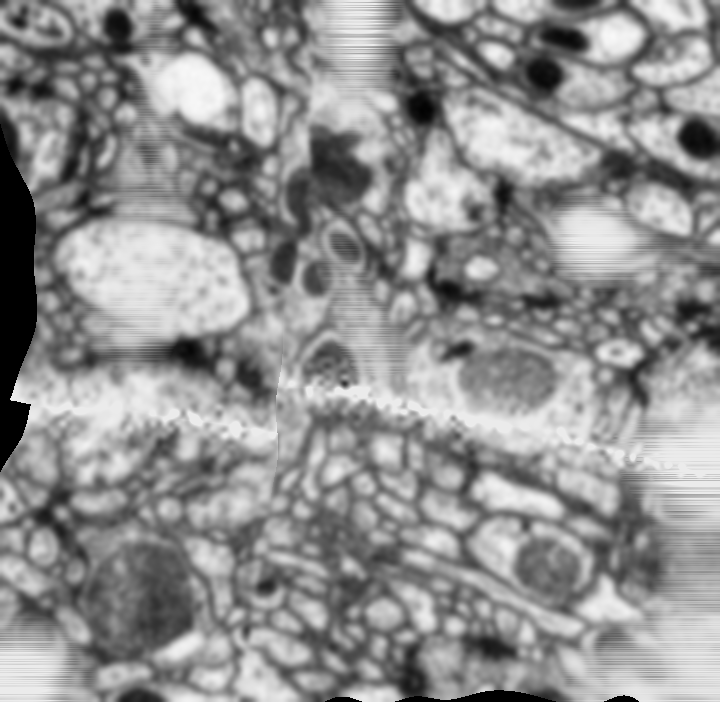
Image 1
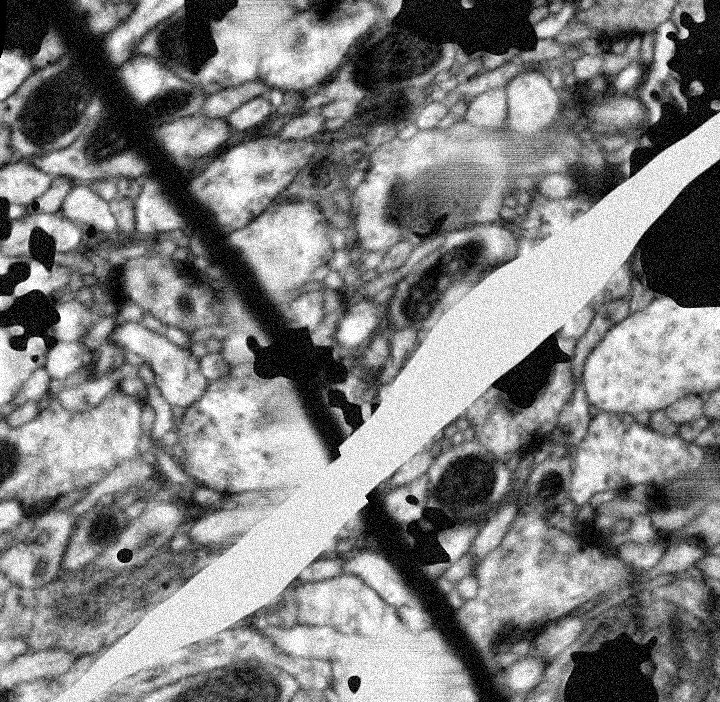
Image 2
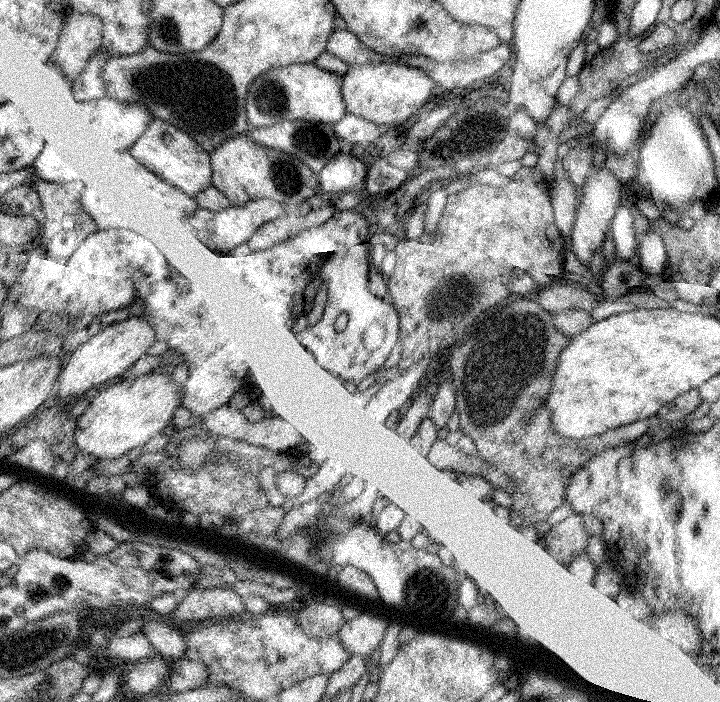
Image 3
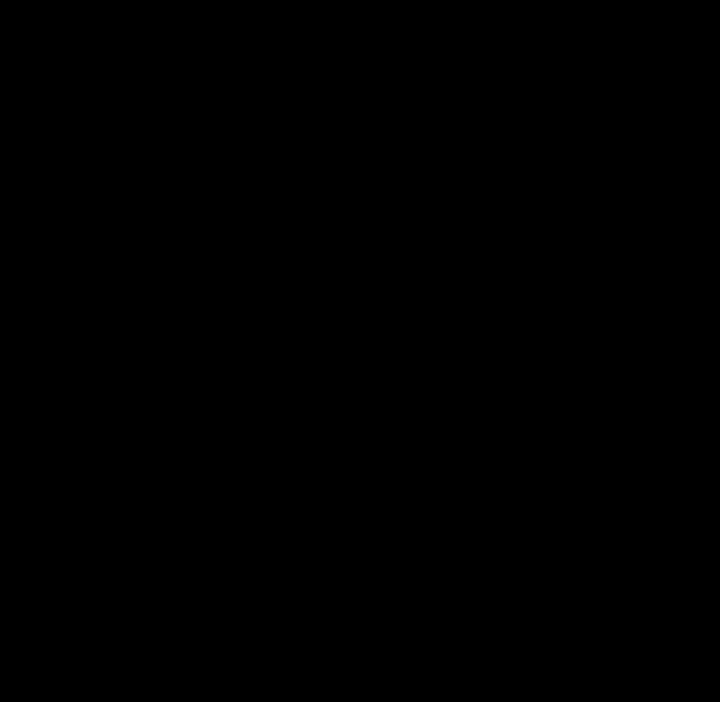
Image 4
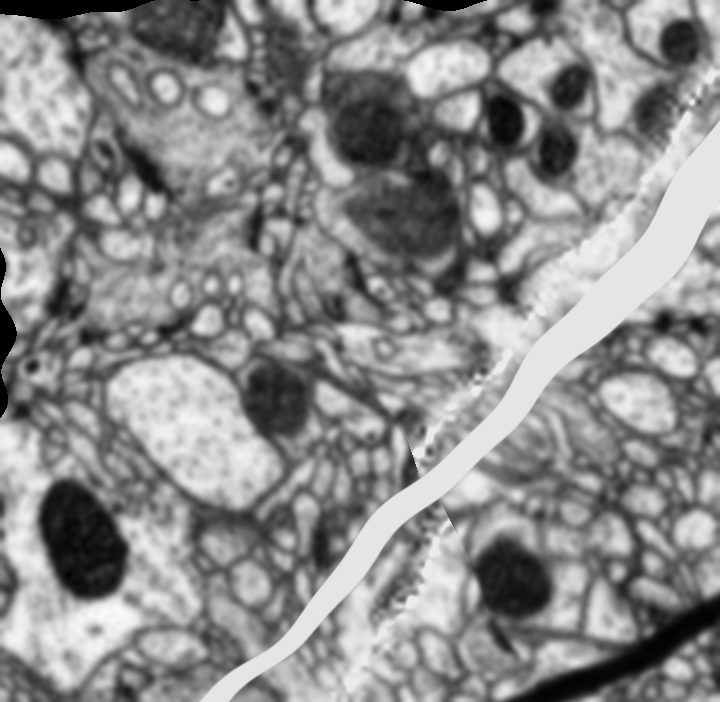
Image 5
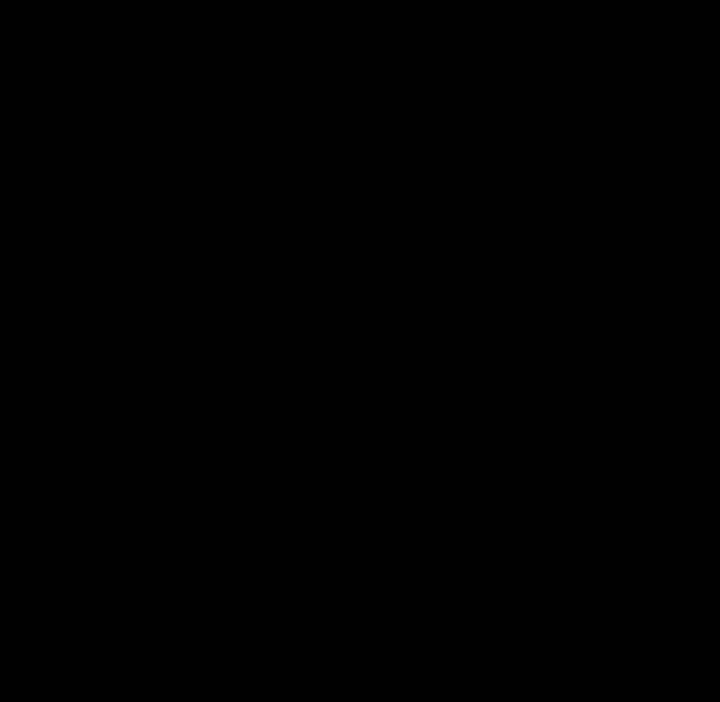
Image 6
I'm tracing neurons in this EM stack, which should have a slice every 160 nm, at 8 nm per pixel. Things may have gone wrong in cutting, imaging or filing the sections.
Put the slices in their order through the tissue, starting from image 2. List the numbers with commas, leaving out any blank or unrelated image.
2, 1, 3, 5

